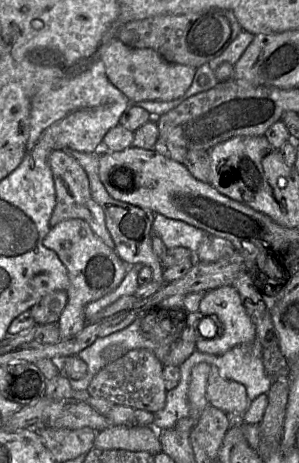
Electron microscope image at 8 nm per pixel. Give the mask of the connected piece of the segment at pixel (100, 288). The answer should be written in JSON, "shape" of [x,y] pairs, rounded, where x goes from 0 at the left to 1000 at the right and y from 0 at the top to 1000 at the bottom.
{"shape":[[[224,473],[177,488],[144,521],[184,542],[227,585],[224,654],[194,691],[201,730],[231,732],[278,713],[294,698],[284,665],[318,648],[375,631],[411,605],[425,572],[388,542],[358,531],[274,473]]]}

